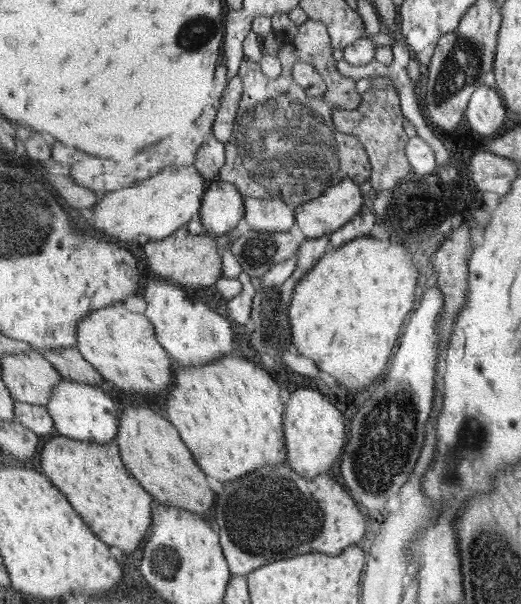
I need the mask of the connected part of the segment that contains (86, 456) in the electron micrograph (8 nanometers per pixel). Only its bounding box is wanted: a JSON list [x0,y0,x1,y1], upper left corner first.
[40,435,155,552]

